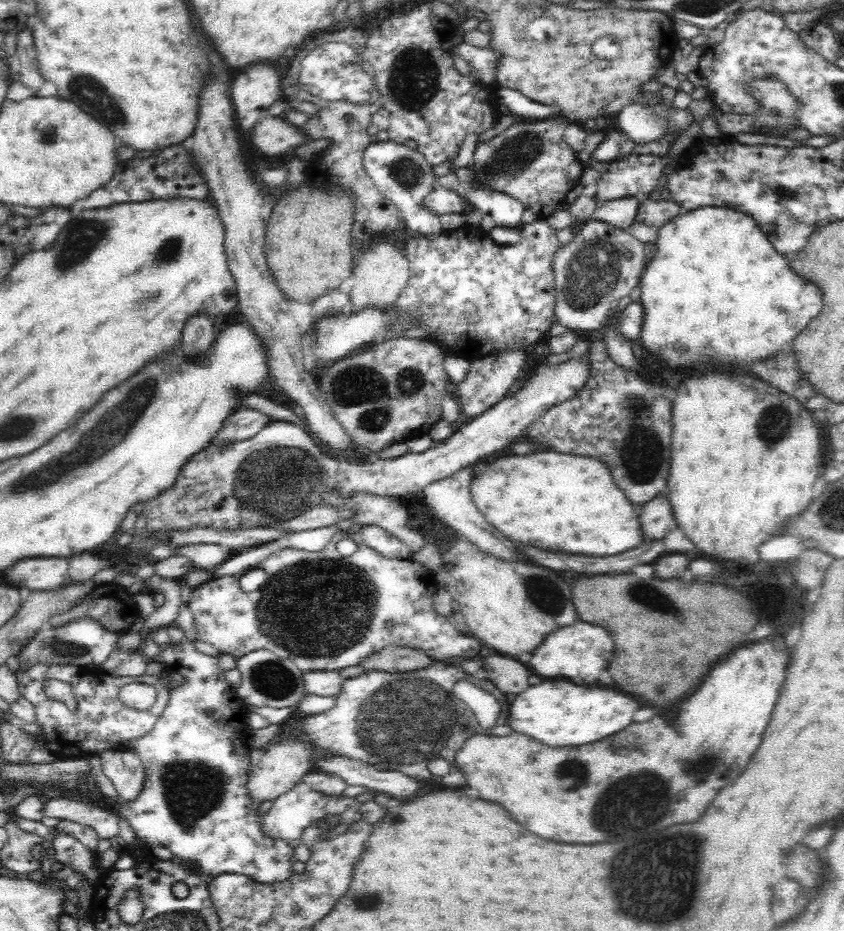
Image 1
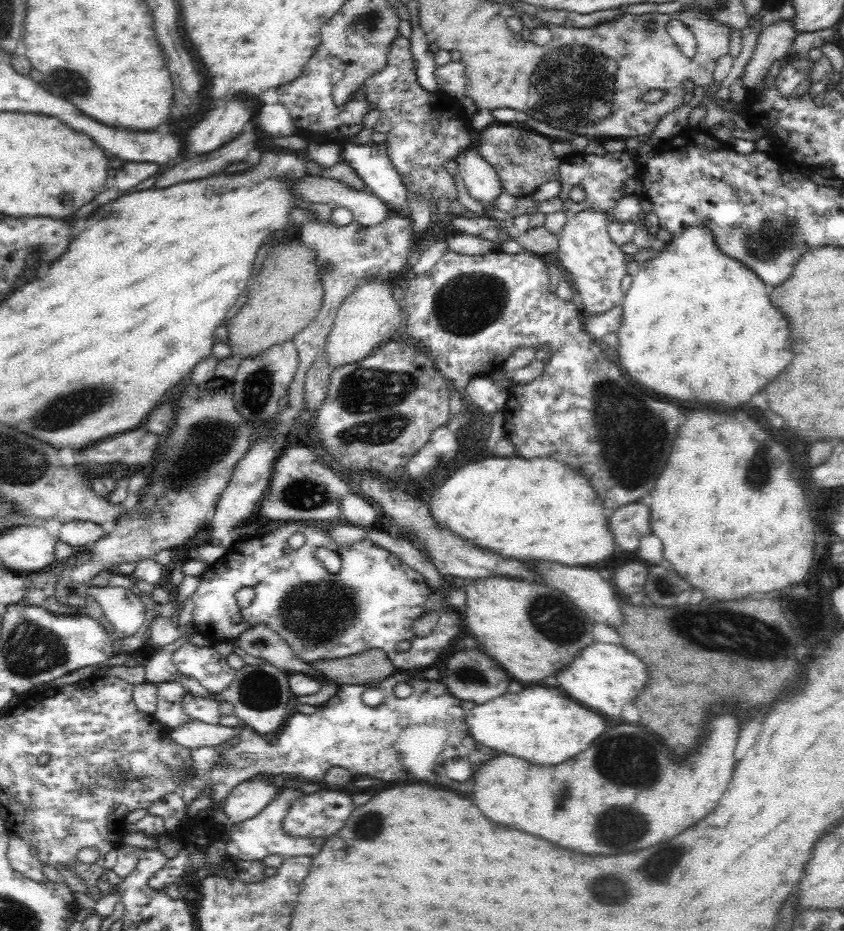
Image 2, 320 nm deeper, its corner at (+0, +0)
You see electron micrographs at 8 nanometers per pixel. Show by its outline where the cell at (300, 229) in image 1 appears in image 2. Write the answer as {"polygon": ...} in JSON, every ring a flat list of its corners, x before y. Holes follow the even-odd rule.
{"polygon":[[296,238,282,240,282,244,274,248,274,254,266,258,260,272,250,278,246,302,239,303,238,310,231,313,220,331,227,337,231,355,242,360,253,359,277,343,293,340,316,318,322,306,322,283,318,278,314,251]]}

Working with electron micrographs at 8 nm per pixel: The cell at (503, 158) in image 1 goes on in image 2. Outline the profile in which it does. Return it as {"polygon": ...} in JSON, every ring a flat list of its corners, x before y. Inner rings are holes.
{"polygon":[[490,124,477,136,479,154,499,177,504,191,513,197,524,197,536,192,541,184,559,179,560,157,552,153,552,138,545,137,534,130,522,130,507,124]]}

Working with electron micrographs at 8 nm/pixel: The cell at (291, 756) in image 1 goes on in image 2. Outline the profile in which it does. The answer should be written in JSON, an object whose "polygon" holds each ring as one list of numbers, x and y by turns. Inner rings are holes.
{"polygon":[[262,780,241,782,220,804,227,818,226,826,254,818,280,791,281,788]]}

